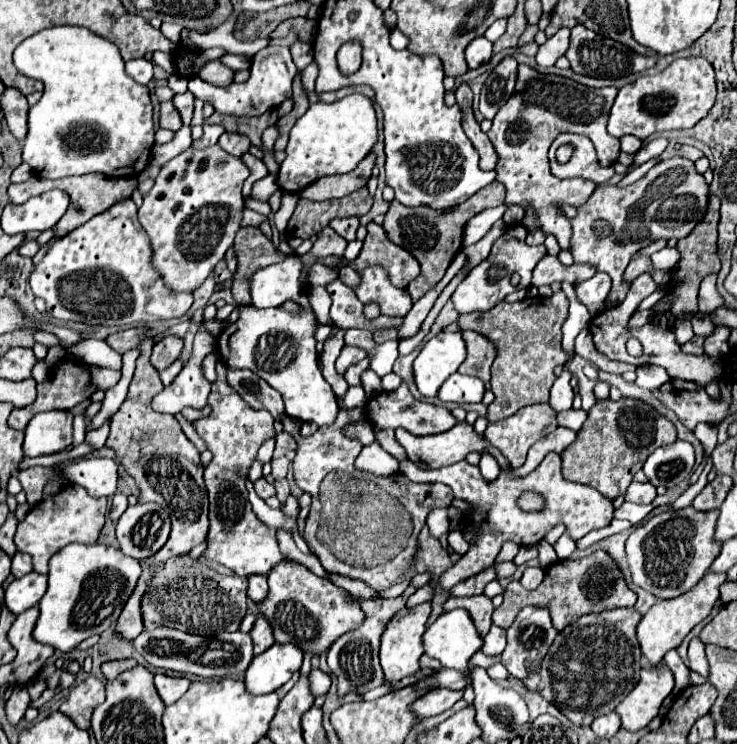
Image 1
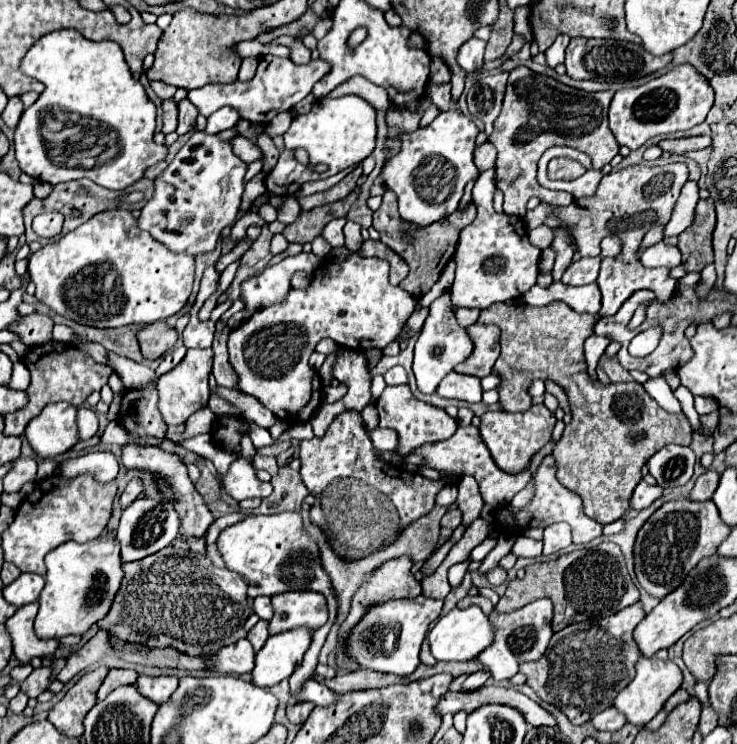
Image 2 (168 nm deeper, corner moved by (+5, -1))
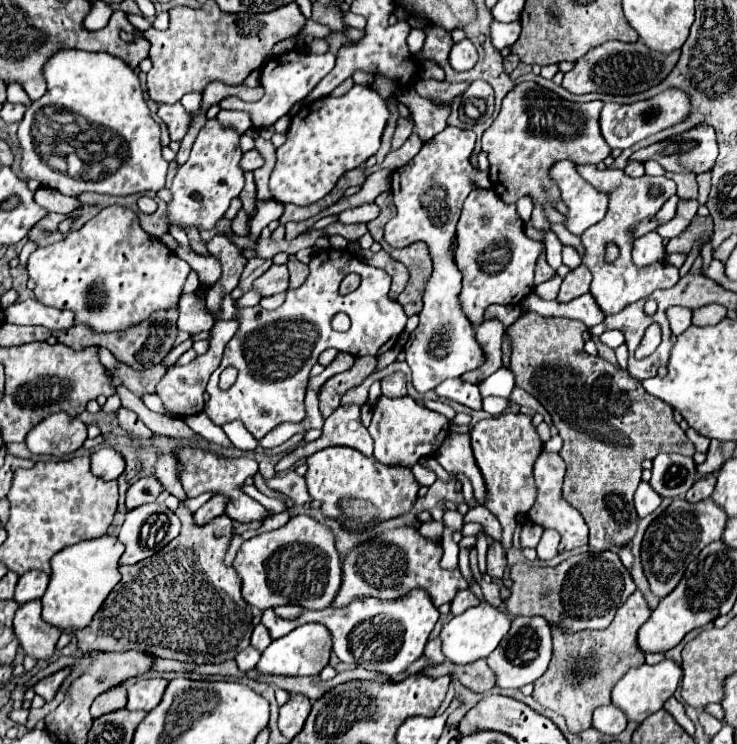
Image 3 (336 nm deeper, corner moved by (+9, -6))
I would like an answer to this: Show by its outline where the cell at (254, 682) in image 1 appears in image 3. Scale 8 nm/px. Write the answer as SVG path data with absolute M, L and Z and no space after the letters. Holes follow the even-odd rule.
M306 623L288 633L286 637L280 637L272 641L264 651L256 665L260 673L270 675L318 675L330 661L332 655L332 635L328 627L322 623Z

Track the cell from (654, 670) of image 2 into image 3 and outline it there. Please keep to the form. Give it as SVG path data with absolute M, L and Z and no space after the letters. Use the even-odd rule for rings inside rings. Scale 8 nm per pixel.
M664 659L658 665L640 665L640 667L634 667L634 669L626 671L626 675L614 685L612 703L616 707L620 707L630 721L642 723L646 717L650 717L652 713L656 713L656 711L662 709L662 705L678 689L680 679L682 679L682 669L672 659Z

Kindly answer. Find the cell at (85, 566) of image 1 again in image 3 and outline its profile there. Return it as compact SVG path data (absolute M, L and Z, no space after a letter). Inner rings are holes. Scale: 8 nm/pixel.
M104 535L90 541L80 541L76 545L70 545L56 553L52 557L52 575L50 585L42 597L42 619L46 623L68 631L68 629L82 629L86 627L108 593L118 585L120 573L118 573L118 561L124 553L124 545L118 537Z

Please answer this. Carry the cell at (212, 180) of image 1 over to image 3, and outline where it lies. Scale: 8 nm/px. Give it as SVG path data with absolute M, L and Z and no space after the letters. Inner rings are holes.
M208 119L202 131L196 137L196 143L190 151L190 159L178 169L172 181L172 203L168 203L168 219L170 223L180 223L182 227L194 225L210 229L226 209L230 201L240 195L244 187L244 171L240 169L242 149L240 149L240 133L234 127L222 127L216 119Z

